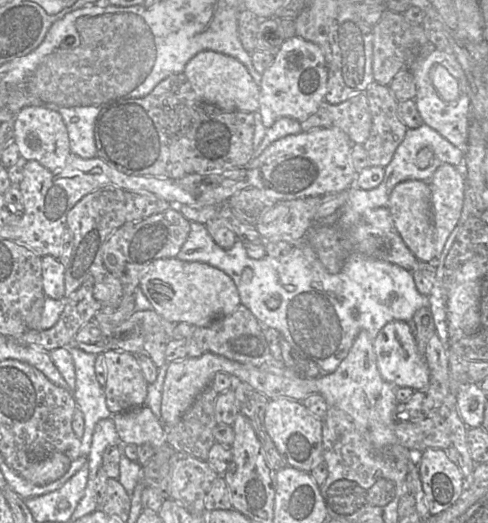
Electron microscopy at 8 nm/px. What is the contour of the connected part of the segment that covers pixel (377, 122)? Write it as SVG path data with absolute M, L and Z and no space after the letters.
M375 81L364 91L371 114L369 137L362 144L369 166L386 167L402 142L407 128L397 116L397 101L388 86Z

